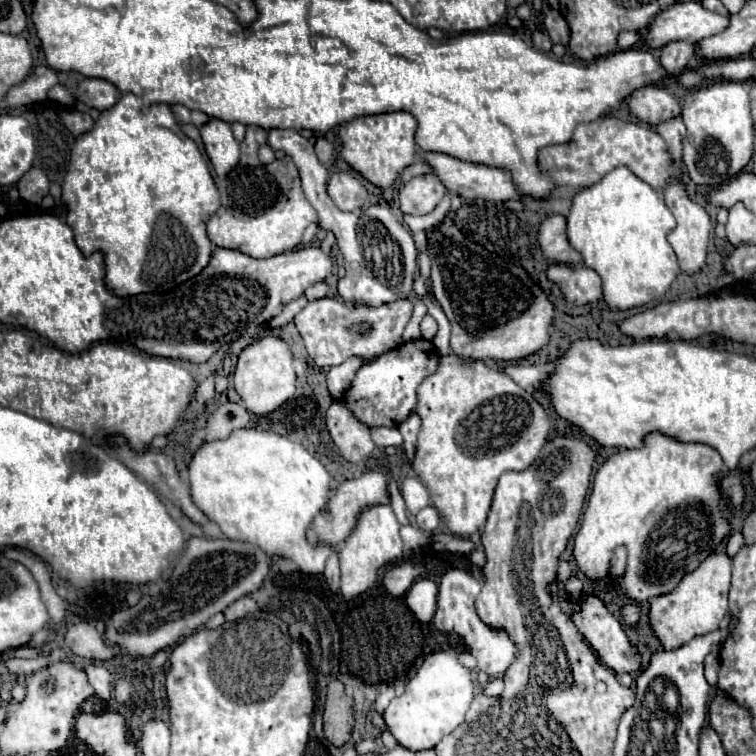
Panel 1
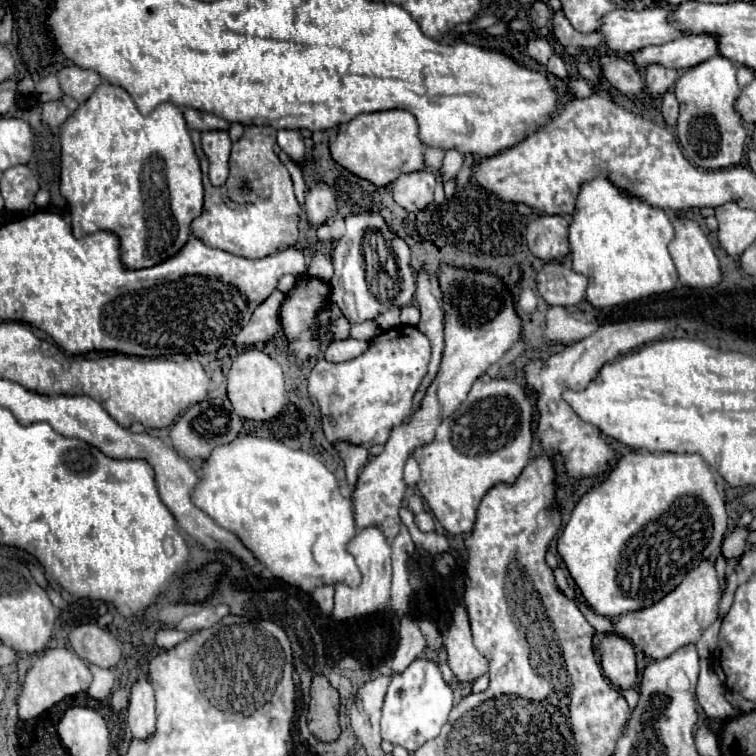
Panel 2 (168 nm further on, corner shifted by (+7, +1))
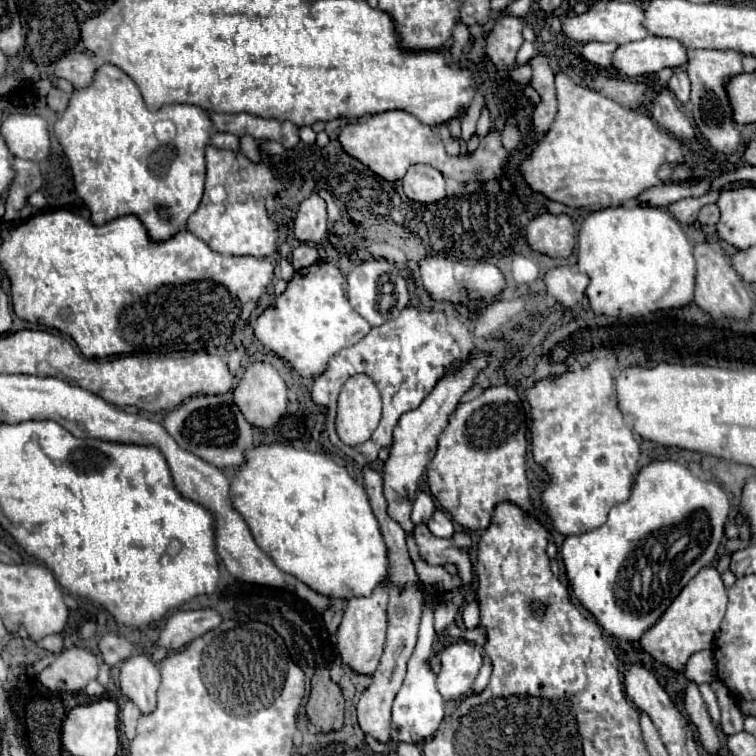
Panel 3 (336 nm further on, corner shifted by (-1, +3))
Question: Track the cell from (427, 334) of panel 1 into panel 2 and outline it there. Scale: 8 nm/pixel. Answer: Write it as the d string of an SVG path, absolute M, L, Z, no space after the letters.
M405 306L401 310L401 324L409 324L415 326L419 322L419 310L415 306Z

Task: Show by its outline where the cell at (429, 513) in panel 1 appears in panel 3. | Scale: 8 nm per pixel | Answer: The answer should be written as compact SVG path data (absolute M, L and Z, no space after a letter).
M435 510L435 512L433 512L431 520L427 522L427 528L429 528L431 534L437 536L437 538L451 538L453 532L455 532L453 522L451 522L449 516L447 516L445 512L441 512L441 510Z

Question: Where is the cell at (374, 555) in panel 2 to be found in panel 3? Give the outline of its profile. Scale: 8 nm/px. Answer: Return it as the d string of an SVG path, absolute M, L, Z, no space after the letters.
M379 582L369 598L347 598L343 620L339 624L335 638L343 662L349 664L359 674L373 674L383 654L387 630L387 598L389 598L387 582Z

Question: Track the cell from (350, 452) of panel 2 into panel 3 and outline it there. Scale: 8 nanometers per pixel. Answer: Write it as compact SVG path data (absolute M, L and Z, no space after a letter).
M363 468L363 480L361 480L367 496L369 496L369 504L373 508L375 518L379 520L381 526L381 534L383 540L387 544L387 552L389 552L389 564L391 564L391 582L389 582L389 628L387 628L387 642L385 642L385 652L381 656L381 662L373 674L373 680L369 684L369 688L361 694L359 704L357 704L357 720L359 726L365 734L369 734L371 738L387 744L389 742L389 728L391 728L391 706L395 700L395 694L401 688L401 682L405 678L405 666L407 660L411 658L413 650L415 650L415 642L417 642L417 630L419 630L419 618L421 618L421 608L423 608L423 592L421 592L421 582L417 578L417 572L413 568L411 556L407 552L407 544L405 544L405 532L403 528L391 520L387 516L387 506L385 506L385 498L383 498L383 480L381 474L377 474L371 468Z

